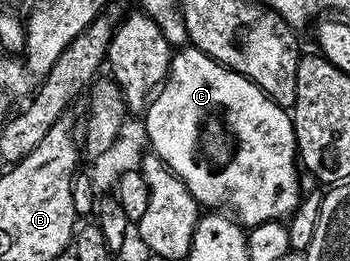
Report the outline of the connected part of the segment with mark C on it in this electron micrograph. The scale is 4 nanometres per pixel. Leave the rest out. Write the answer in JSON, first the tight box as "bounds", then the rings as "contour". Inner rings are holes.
{"bounds":[144,46,304,228],"contour":[[[185,46],[175,50],[168,77],[144,112],[149,150],[160,156],[170,171],[184,181],[199,205],[206,206],[207,203],[210,209],[234,207],[233,214],[243,228],[289,220],[304,194],[304,188],[298,184],[300,160],[291,112],[276,105],[276,101],[272,101],[248,77],[228,70],[223,63],[208,57],[196,46]],[[229,139],[234,139],[234,152],[226,163],[226,142]]]}

